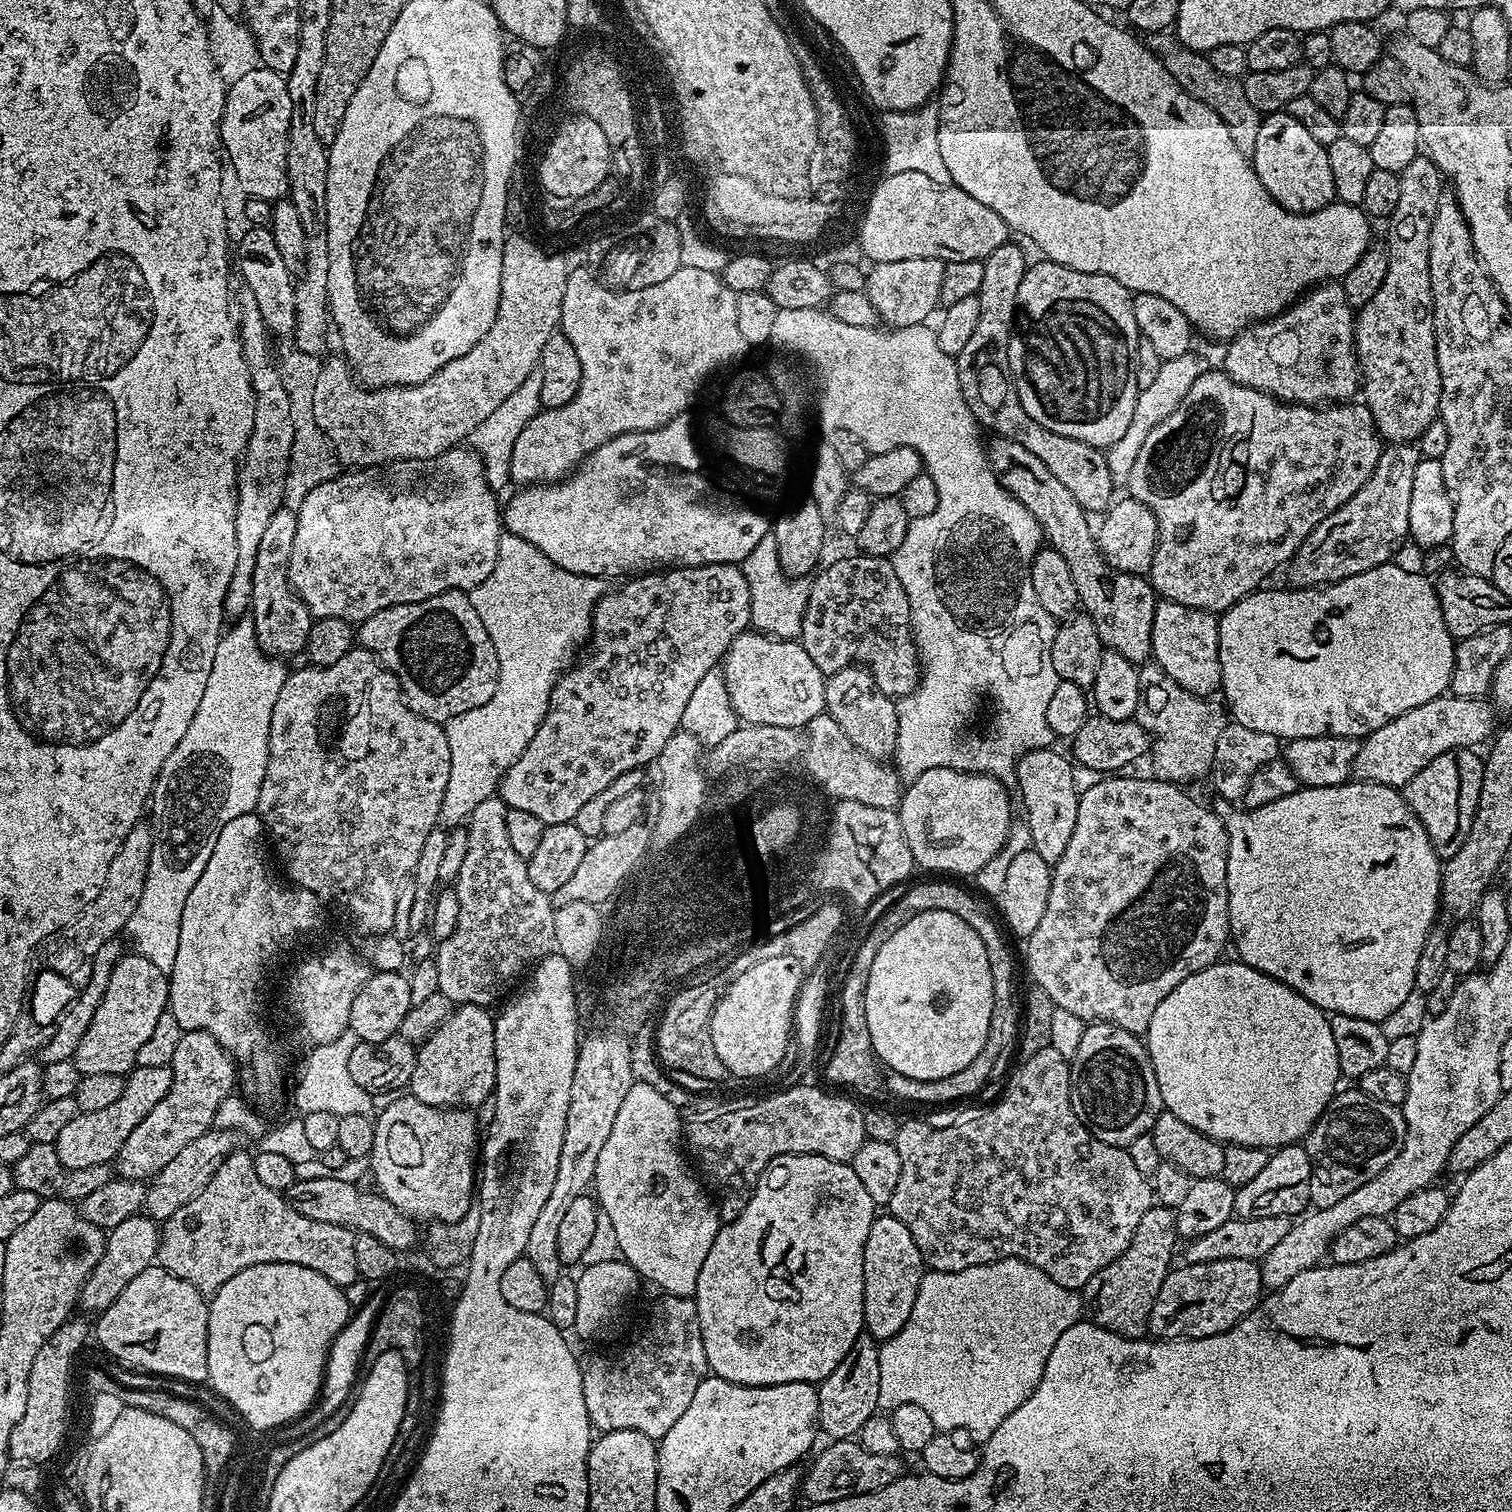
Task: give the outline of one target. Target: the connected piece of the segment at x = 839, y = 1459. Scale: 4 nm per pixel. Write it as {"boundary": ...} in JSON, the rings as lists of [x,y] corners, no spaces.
{"boundary":[[[852,1438],[832,1440],[820,1453],[818,1452],[811,1457],[813,1460],[808,1473],[805,1471],[802,1476],[802,1496],[810,1504],[838,1502],[847,1496],[877,1492],[899,1480],[906,1472],[899,1455],[870,1454],[870,1450],[866,1450]]]}

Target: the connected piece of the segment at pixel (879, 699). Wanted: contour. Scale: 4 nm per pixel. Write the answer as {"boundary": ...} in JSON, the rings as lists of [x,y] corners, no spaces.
{"boundary":[[[863,666],[838,670],[825,682],[825,706],[829,716],[842,726],[842,731],[858,750],[870,754],[870,758],[884,762],[896,755],[898,742],[898,714],[896,700],[878,690],[878,682]]]}

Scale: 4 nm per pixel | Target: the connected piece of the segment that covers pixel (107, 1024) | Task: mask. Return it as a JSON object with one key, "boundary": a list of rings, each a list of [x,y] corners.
{"boundary":[[[139,954],[121,955],[120,961],[112,967],[110,986],[98,1010],[94,1010],[94,1022],[90,1030],[78,1042],[74,1057],[81,1074],[118,1074],[124,1076],[136,1067],[138,1049],[154,1031],[158,1018],[168,1011],[168,976],[150,962],[150,958]]]}

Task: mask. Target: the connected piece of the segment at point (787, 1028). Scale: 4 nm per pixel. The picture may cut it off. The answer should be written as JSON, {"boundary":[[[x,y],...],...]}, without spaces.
{"boundary":[[[780,957],[760,960],[758,966],[750,966],[746,974],[738,974],[738,978],[734,978],[712,1015],[714,1051],[718,1058],[722,1058],[722,1066],[726,1066],[729,1077],[741,1076],[744,1080],[752,1080],[755,1076],[774,1071],[783,1062],[788,1052],[788,1039],[790,1042],[794,1036],[793,1013],[805,976],[806,969],[794,958]]]}

